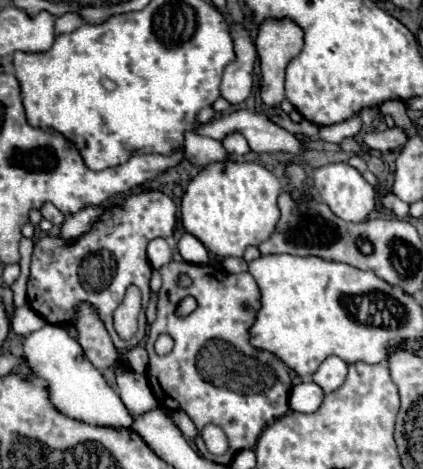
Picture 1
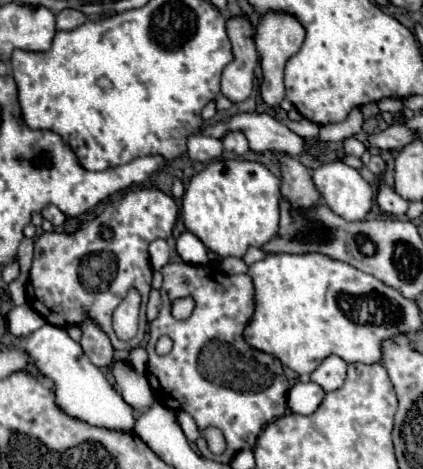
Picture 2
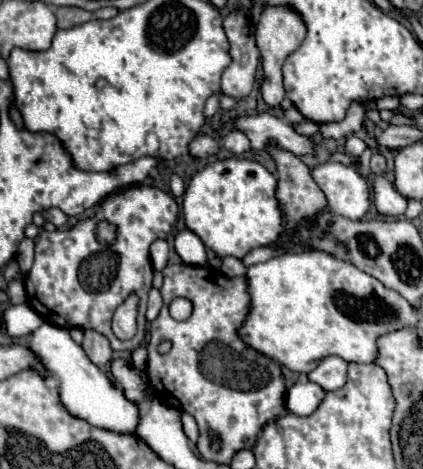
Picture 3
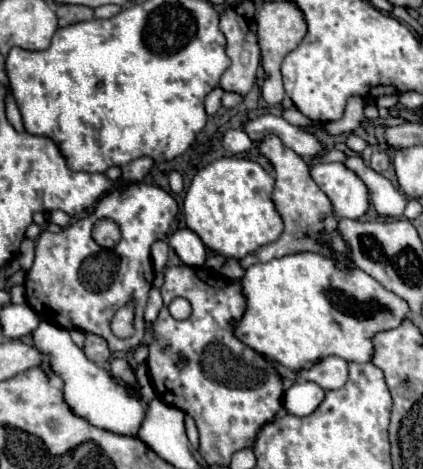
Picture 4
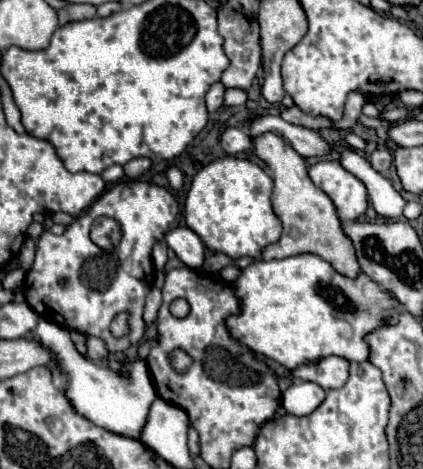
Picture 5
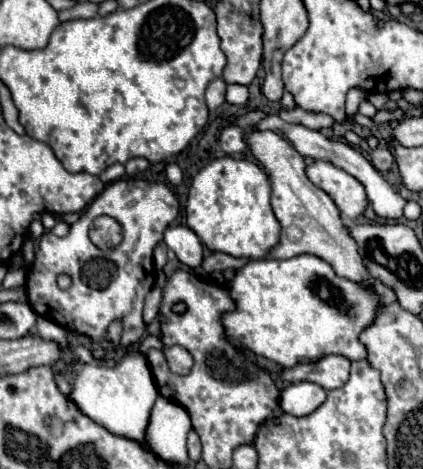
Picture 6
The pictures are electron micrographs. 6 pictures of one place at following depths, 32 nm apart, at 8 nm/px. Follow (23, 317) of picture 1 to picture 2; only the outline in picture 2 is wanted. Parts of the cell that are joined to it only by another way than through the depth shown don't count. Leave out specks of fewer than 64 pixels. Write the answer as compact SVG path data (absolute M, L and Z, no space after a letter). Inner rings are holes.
M28 304L14 306L8 312L8 332L14 336L28 336L44 324L46 324L46 320L38 312L32 312L32 308L28 308Z

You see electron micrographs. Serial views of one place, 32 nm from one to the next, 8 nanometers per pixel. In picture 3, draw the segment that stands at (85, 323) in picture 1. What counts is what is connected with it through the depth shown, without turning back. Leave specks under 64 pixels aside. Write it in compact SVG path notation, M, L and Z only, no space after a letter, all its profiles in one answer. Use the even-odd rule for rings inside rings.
M84 330L84 342L82 348L86 352L86 356L96 364L96 366L106 366L112 360L112 350L110 344L104 336L100 336L98 332L92 330Z

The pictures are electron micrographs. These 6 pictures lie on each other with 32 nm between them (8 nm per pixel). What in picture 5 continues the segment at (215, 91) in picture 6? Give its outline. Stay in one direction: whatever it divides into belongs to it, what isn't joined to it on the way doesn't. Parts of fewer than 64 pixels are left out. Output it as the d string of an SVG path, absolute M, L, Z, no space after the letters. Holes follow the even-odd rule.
M214 82L212 86L210 86L210 90L206 92L206 108L210 110L210 112L214 112L214 110L218 110L222 104L224 104L224 84L222 82Z

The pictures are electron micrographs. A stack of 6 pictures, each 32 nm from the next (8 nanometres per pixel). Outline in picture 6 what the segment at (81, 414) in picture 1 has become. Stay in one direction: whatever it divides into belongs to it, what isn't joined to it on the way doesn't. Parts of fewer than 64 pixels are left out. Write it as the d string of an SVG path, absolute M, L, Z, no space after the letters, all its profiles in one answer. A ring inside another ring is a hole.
M38 316L36 326L38 326L38 334L40 334L42 338L46 338L46 340L56 340L56 342L66 350L66 330L64 330L64 328L60 328L56 322L46 320L46 318L42 318L42 316ZM66 350L66 356L72 358L72 366L78 372L76 380L72 382L72 394L70 398L76 402L76 406L96 420L100 426L108 428L112 434L130 438L140 442L146 450L152 450L146 442L146 428L150 422L150 410L159 395L158 388L154 384L150 366L146 362L146 354L140 350L126 352L114 368L108 366L94 366L94 364L82 364L74 358L70 350Z

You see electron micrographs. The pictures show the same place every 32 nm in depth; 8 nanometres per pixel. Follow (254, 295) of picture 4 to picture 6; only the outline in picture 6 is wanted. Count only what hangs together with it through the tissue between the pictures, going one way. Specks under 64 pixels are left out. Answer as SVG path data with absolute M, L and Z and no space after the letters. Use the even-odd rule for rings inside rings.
M300 254L288 260L250 260L246 266L236 270L234 278L226 282L226 288L234 300L234 310L224 312L220 320L226 336L234 344L240 344L242 348L248 348L284 368L300 362L316 362L328 354L342 354L348 360L366 358L366 348L358 342L358 334L374 320L378 296L360 288L360 284L336 276L332 266L322 258Z

